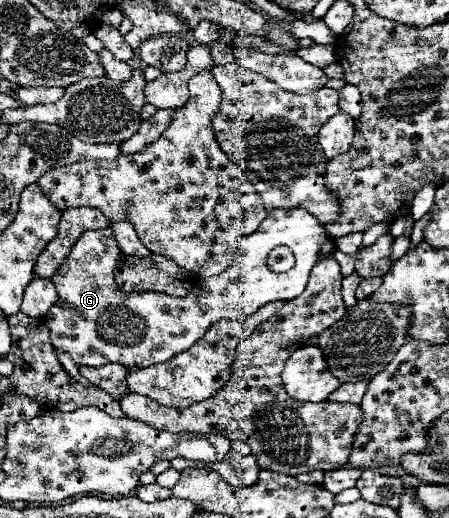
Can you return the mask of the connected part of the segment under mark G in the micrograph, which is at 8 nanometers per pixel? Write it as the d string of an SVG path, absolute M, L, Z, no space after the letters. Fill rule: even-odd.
M272 209L260 227L242 237L238 253L228 271L206 279L206 291L194 289L186 297L170 297L164 293L124 293L116 289L114 267L120 255L112 229L86 231L72 247L66 261L52 277L58 299L68 303L52 305L46 315L50 341L54 349L64 349L78 365L102 367L106 363L122 363L148 367L172 359L176 353L192 347L208 327L220 319L236 319L254 315L270 301L288 301L298 297L306 285L312 265L318 261L320 249L328 241L322 225L304 209ZM286 245L296 257L296 265L286 273L274 273L266 265L270 249Z

